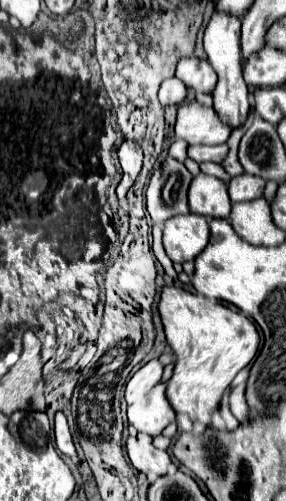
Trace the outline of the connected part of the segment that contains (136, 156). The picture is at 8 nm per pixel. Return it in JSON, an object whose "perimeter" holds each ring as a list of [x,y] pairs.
{"perimeter":[[[123,142],[121,148],[119,148],[119,162],[121,162],[121,168],[123,168],[123,178],[117,186],[117,196],[119,196],[119,202],[123,204],[125,202],[125,194],[127,190],[133,186],[139,170],[141,170],[141,164],[143,164],[143,150],[135,144],[135,142]]]}

